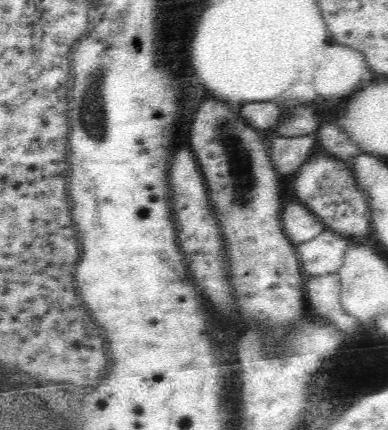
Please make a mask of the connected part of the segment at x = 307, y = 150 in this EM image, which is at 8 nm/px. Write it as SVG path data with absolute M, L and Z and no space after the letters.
M301 136L296 138L274 138L272 146L268 146L274 168L280 174L292 174L314 154L316 140L314 136Z

